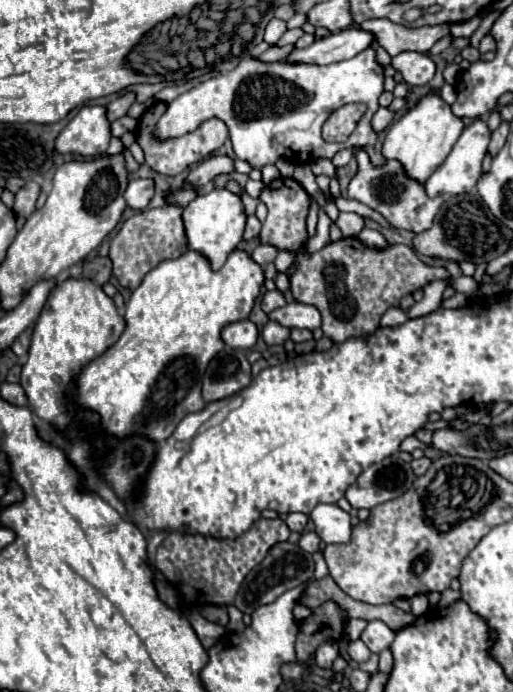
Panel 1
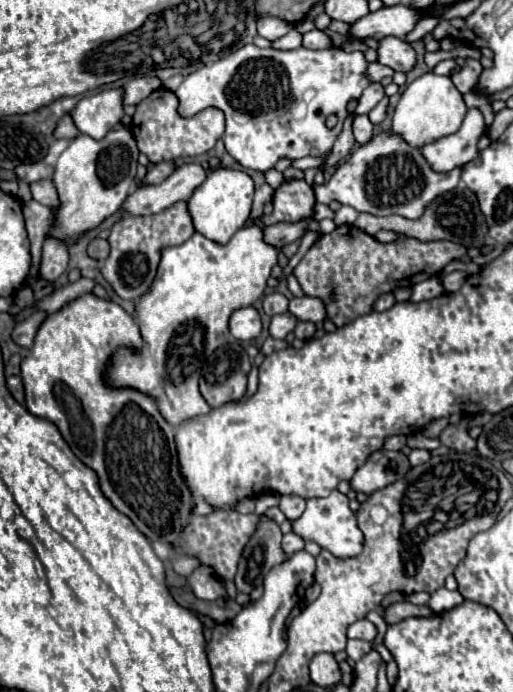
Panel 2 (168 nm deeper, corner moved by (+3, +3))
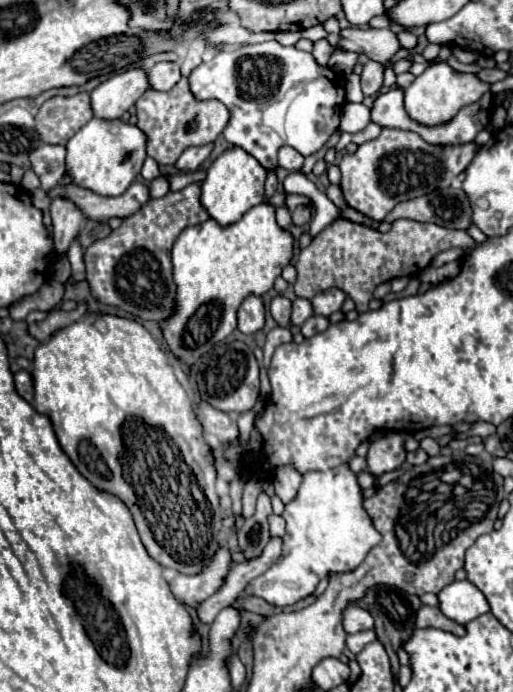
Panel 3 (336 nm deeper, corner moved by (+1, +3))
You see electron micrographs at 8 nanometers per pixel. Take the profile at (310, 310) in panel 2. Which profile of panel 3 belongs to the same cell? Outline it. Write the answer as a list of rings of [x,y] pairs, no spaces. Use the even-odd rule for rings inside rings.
[[[331,288],[331,290],[325,290],[325,292],[317,294],[311,302],[313,302],[313,310],[315,310],[315,314],[329,316],[329,314],[341,310],[345,298],[347,298],[345,292],[341,292],[339,288]]]

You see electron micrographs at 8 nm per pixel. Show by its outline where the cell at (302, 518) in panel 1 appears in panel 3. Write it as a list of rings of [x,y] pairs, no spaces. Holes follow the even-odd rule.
[[[287,464],[287,466],[281,466],[275,470],[273,480],[275,480],[277,496],[287,504],[297,494],[297,488],[301,484],[301,474],[291,464]]]

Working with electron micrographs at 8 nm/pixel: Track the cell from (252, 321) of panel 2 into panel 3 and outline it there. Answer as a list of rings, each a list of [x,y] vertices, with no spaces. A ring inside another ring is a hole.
[[[247,296],[239,308],[239,330],[243,334],[255,334],[265,326],[265,308],[261,296]]]

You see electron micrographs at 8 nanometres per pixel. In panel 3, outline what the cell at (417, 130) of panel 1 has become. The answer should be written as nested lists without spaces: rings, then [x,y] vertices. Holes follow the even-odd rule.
[[[433,62],[415,82],[405,90],[405,110],[407,114],[425,126],[439,126],[449,122],[463,106],[477,102],[491,84],[477,78],[477,74],[463,74],[451,68],[447,62]]]

